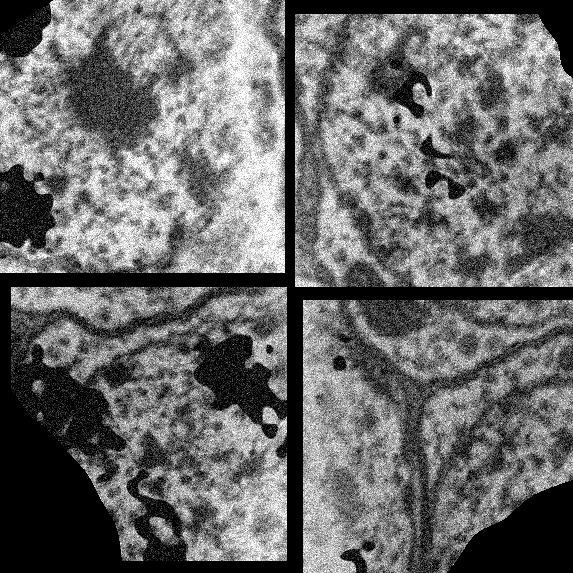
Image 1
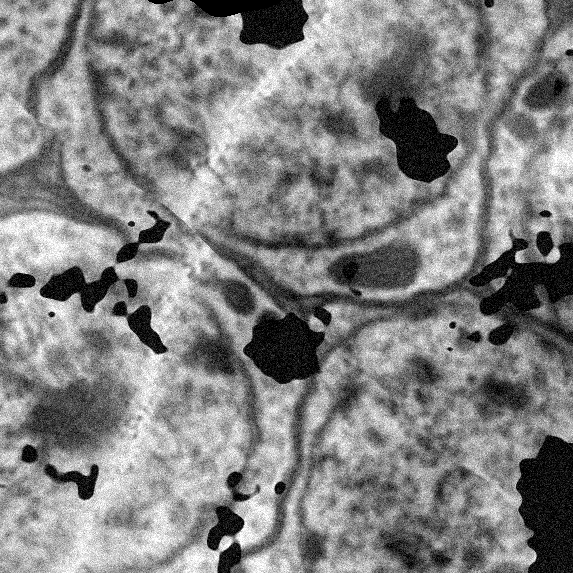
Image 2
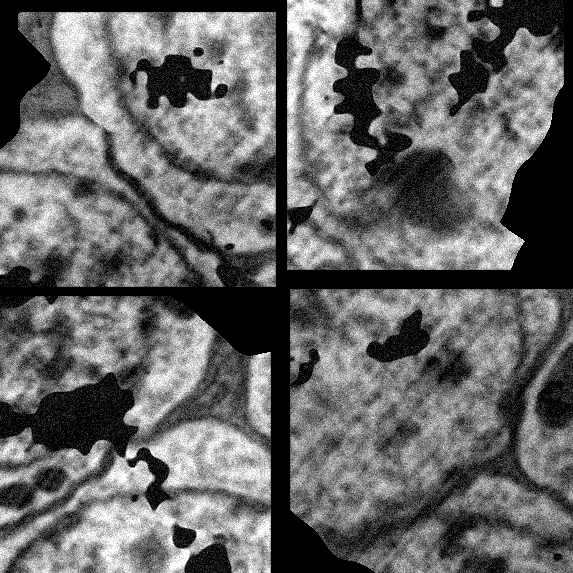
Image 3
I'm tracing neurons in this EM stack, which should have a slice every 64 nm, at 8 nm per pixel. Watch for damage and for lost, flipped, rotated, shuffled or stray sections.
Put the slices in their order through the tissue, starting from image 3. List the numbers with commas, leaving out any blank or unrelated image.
3, 2, 1

